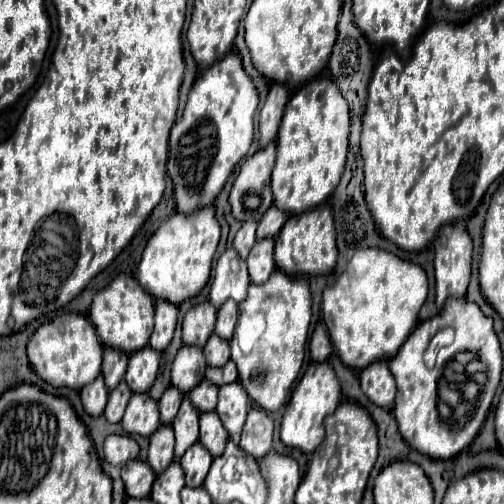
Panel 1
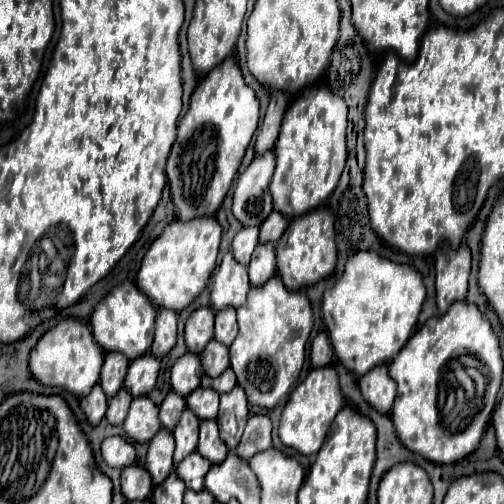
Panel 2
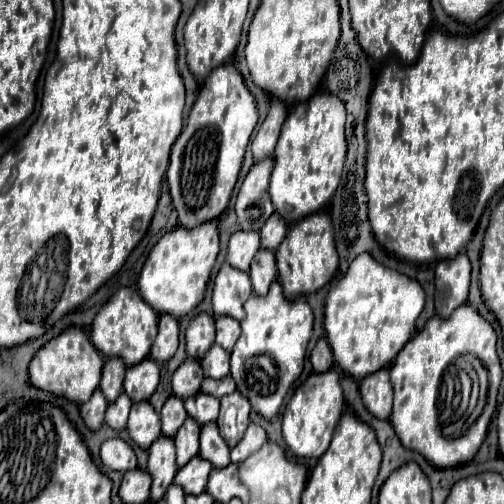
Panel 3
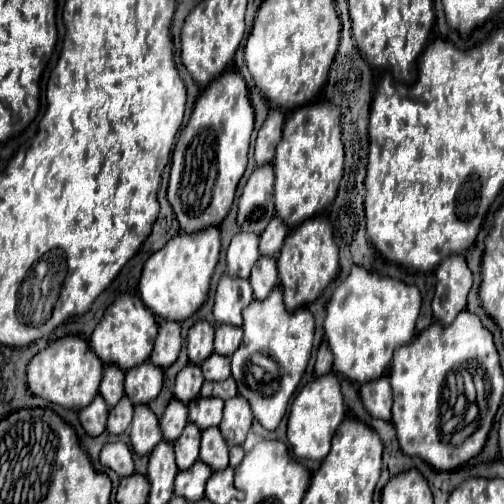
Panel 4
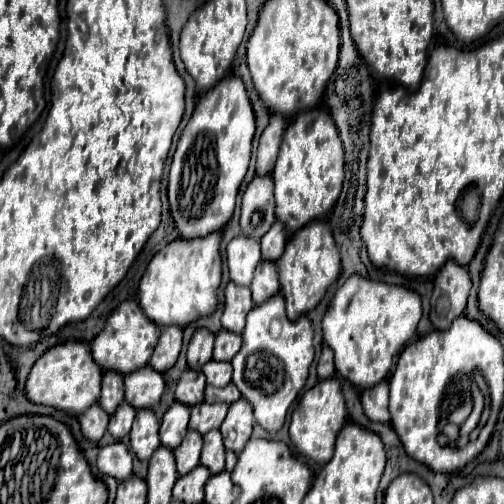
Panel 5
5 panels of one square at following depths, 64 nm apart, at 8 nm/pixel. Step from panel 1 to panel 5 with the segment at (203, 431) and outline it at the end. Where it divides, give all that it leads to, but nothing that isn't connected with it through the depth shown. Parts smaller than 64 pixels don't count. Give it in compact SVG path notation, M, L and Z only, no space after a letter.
M212 430L212 432L204 434L204 446L202 446L200 464L204 464L212 474L224 470L224 464L226 464L226 448L222 444L220 430Z

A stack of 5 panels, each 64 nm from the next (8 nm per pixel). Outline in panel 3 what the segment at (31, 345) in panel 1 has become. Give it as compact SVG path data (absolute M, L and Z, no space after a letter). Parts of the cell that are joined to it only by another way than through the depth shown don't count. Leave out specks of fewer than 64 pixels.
M68 326L36 352L36 356L30 362L30 382L36 388L66 396L68 400L82 404L98 386L102 366L104 366L104 358L94 348L90 336L78 326Z

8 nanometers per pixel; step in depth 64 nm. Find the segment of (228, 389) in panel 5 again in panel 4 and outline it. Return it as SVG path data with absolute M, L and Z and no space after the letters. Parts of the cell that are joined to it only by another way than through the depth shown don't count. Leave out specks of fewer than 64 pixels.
M232 376L226 378L226 380L222 380L222 382L204 382L202 384L202 396L208 396L208 398L216 396L216 398L228 400L234 394L238 394L238 392L236 392L236 384L234 384Z

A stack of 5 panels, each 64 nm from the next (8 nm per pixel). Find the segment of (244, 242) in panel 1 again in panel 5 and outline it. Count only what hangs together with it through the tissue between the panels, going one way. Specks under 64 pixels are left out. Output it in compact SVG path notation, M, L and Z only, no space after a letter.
M250 236L234 238L226 248L226 260L230 270L230 280L236 284L250 284L252 272L260 258L260 242Z

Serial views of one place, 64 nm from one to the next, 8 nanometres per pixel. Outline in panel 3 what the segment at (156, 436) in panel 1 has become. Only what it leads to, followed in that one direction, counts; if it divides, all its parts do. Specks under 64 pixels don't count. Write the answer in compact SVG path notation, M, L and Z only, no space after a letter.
M160 436L150 446L150 458L148 458L148 472L152 474L152 492L150 502L160 500L164 496L166 488L172 484L176 476L176 450L172 444L172 438Z

